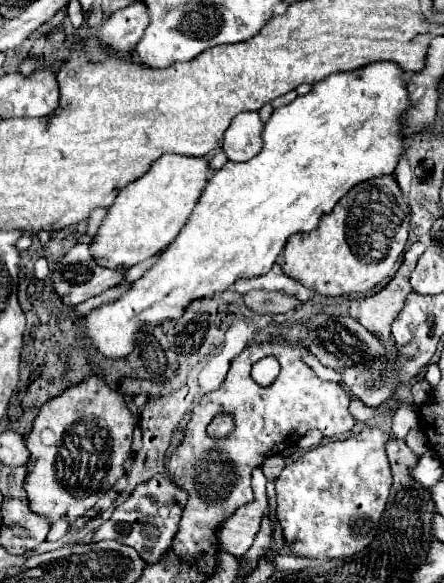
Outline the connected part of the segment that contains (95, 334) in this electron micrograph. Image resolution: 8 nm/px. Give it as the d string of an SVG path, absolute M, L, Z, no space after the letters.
M378 61L356 71L334 73L316 83L308 95L296 97L290 105L276 109L262 129L262 151L246 163L228 161L222 169L214 171L176 241L166 247L160 259L134 281L126 293L92 309L80 321L78 331L86 335L92 347L104 357L124 359L134 351L140 329L146 331L164 321L180 319L192 301L210 299L238 279L266 275L290 235L316 229L322 215L328 215L354 185L394 171L398 157L404 153L400 115L408 105L402 69L398 69L396 63Z

